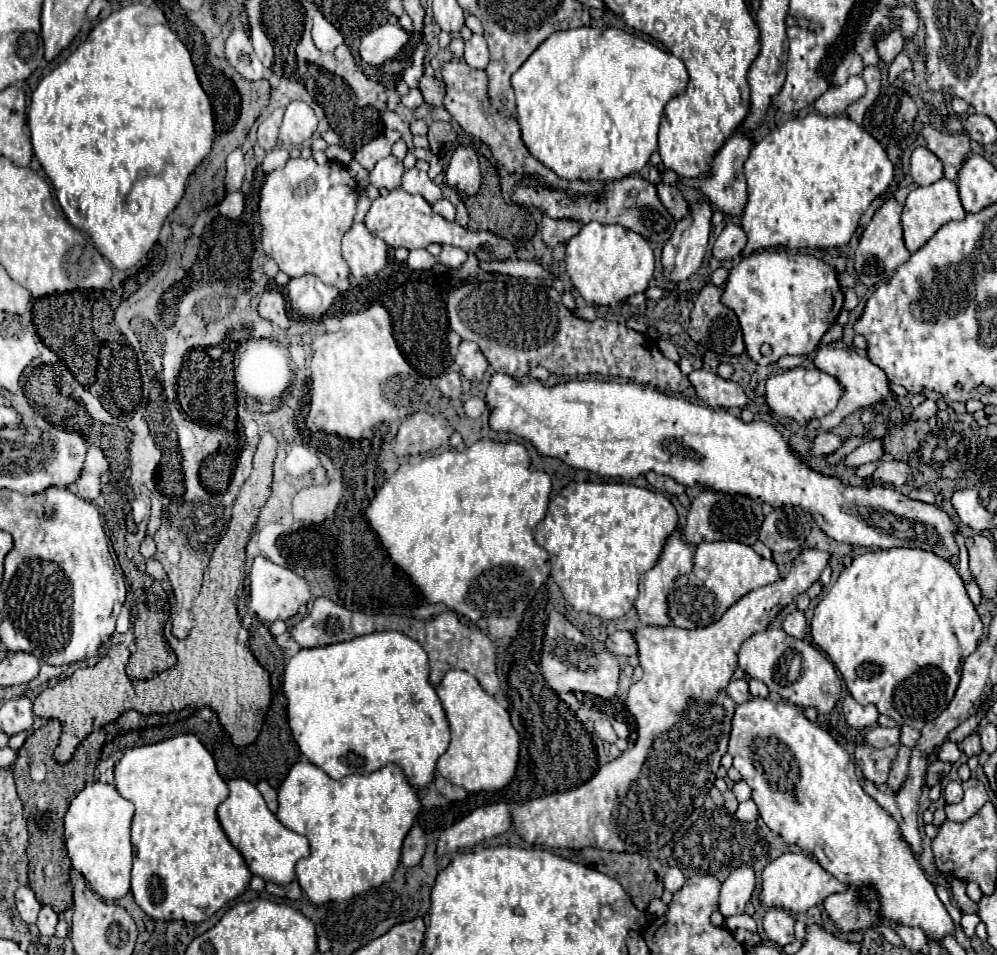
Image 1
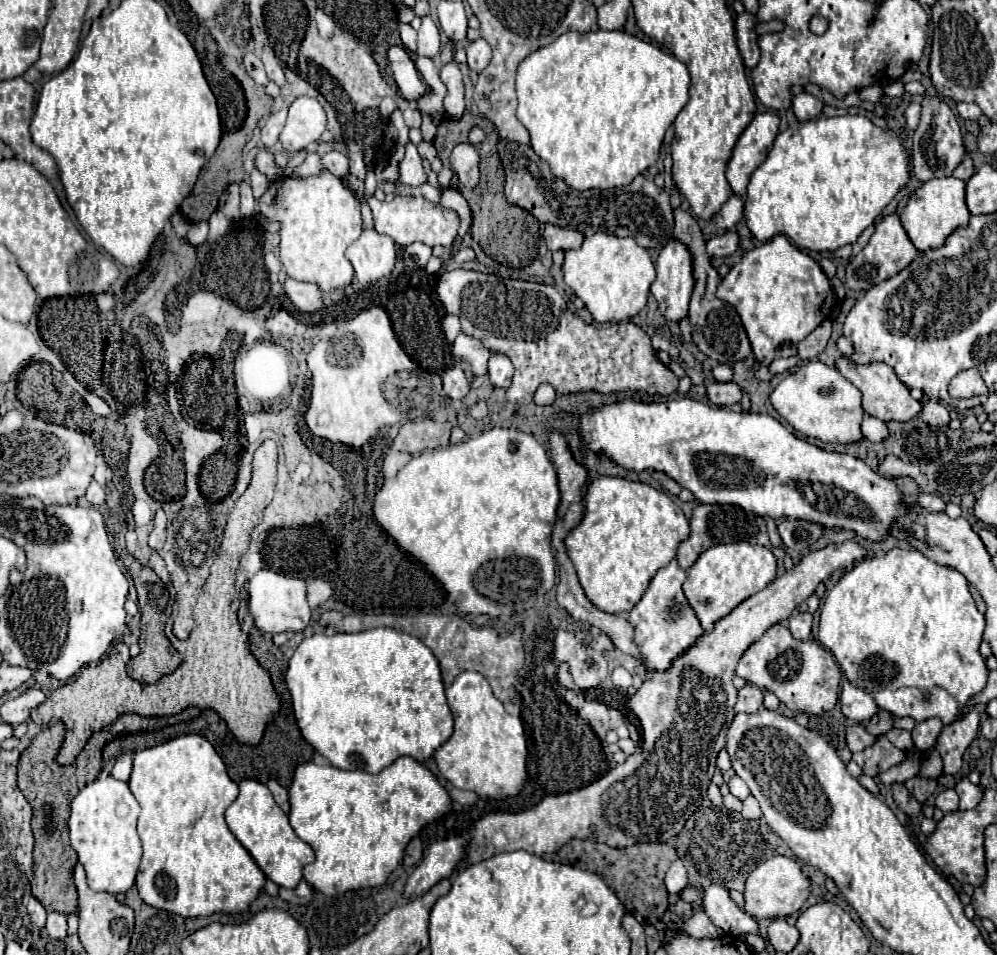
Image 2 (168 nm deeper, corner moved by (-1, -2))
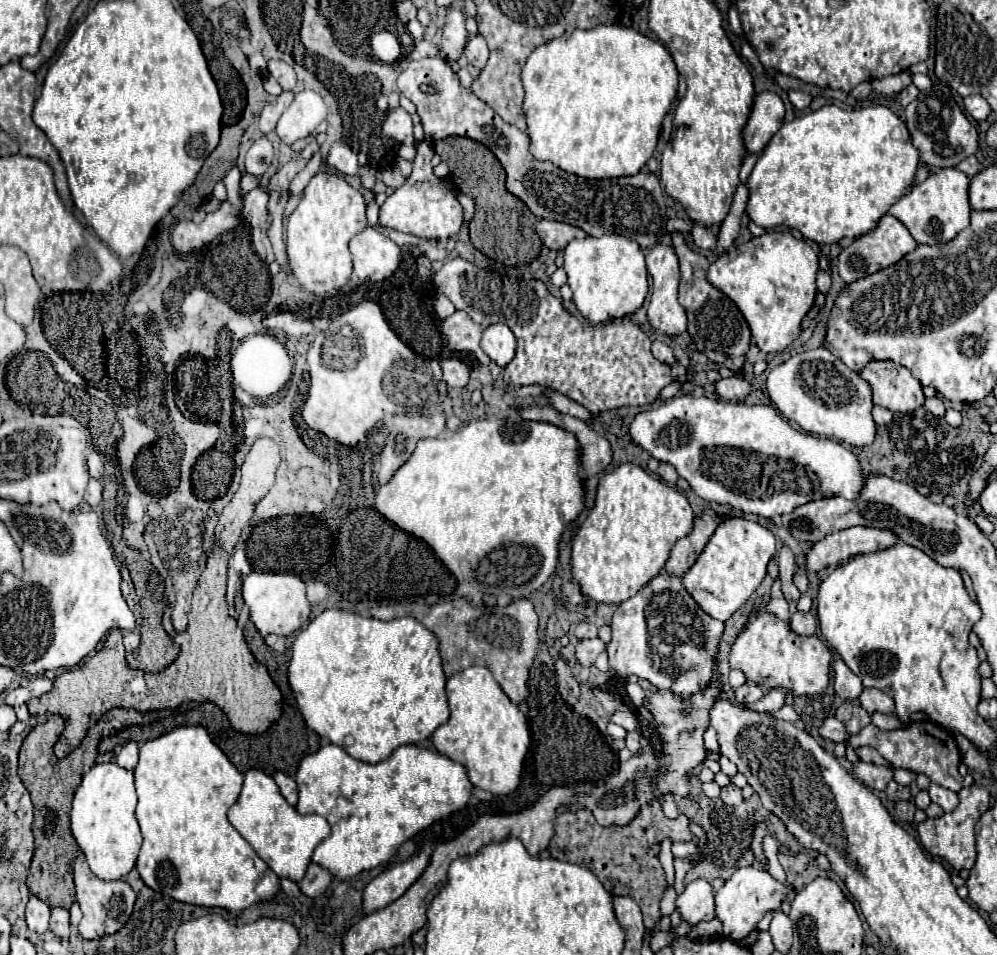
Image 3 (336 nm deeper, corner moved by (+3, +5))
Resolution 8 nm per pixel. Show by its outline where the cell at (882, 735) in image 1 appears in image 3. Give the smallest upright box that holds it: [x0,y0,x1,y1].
[819,717,849,743]

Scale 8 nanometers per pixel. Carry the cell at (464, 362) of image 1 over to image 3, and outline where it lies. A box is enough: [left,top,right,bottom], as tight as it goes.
[441,311,491,365]

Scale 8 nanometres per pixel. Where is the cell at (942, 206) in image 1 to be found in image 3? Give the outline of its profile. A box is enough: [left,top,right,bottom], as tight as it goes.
[889,169,969,245]

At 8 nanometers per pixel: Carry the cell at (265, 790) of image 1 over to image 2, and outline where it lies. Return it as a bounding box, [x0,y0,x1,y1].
[269,780,289,812]

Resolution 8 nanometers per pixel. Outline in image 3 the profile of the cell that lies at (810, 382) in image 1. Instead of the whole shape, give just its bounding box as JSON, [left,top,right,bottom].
[767,347,875,447]

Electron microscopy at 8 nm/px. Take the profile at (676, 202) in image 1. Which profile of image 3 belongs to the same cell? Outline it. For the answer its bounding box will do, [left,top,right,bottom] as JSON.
[669,231,751,357]

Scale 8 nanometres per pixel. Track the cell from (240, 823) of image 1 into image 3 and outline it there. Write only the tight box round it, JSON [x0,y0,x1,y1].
[227,769,331,881]

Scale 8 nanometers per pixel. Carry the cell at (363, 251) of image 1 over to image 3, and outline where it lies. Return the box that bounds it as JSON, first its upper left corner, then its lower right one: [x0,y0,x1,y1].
[349,225,401,281]

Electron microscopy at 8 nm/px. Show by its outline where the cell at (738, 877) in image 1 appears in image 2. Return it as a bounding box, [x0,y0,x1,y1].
[703,884,759,936]

